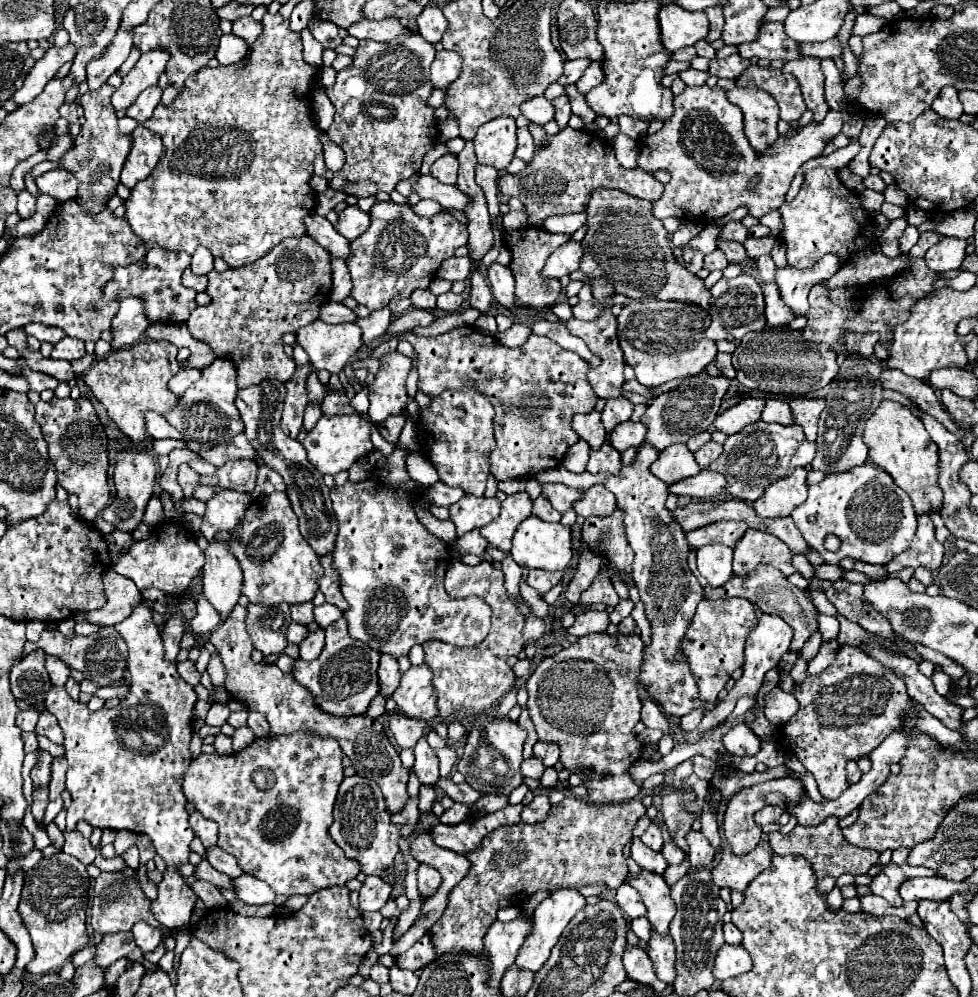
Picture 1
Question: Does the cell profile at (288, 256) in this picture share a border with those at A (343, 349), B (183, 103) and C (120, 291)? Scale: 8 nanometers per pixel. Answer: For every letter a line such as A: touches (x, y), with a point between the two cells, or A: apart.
A: touches (306, 325)
B: touches (268, 251)
C: touches (189, 314)

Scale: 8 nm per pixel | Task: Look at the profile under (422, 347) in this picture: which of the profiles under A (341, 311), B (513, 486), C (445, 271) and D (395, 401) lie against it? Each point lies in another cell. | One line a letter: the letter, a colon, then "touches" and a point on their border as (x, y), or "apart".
A: apart
B: touches (512, 479)
C: apart
D: touches (387, 352)

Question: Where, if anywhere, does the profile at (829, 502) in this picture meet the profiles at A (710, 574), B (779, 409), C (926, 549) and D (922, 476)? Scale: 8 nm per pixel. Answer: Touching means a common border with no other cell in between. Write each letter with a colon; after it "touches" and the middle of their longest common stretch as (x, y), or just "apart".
A: apart
B: apart
C: touches (909, 544)
D: touches (896, 484)

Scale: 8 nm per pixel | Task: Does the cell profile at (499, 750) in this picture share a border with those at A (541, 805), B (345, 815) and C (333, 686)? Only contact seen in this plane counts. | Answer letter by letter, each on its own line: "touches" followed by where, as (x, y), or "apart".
A: apart
B: apart
C: apart

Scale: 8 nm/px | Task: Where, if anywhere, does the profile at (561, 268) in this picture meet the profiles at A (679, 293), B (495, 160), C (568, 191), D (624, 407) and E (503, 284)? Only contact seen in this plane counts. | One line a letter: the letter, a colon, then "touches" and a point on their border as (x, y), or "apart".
A: touches (582, 255)
B: apart
C: apart
D: apart
E: apart

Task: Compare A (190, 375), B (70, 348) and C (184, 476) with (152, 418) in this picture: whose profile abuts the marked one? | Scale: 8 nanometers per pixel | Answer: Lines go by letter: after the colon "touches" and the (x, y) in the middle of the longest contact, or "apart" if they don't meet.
A: apart
B: apart
C: apart

